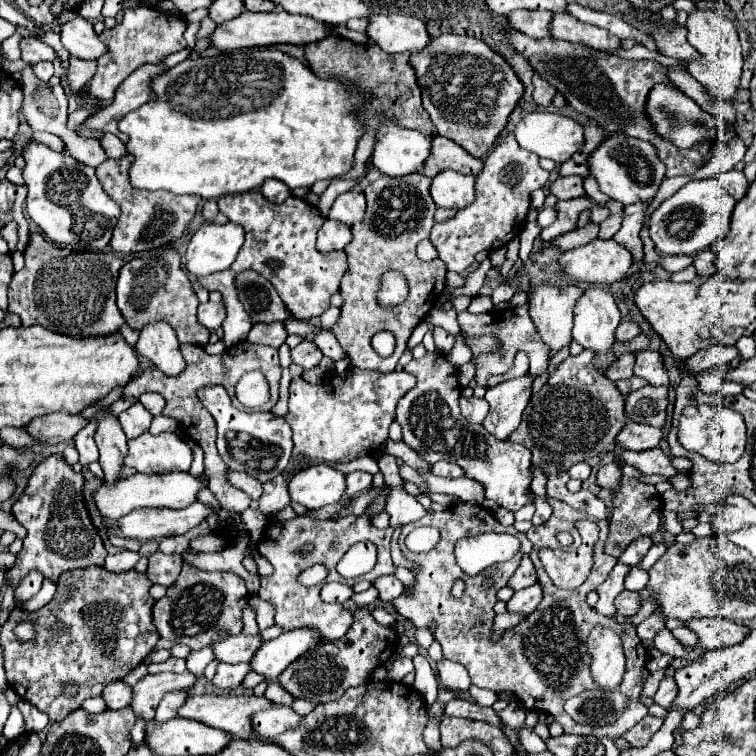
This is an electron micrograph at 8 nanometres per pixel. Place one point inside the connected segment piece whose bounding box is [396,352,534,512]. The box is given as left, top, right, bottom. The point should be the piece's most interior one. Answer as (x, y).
(429, 415)

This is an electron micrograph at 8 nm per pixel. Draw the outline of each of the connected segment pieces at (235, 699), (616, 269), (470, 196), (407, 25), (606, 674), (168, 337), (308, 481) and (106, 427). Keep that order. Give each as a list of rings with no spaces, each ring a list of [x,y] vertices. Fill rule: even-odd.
[[[198,694],[198,696],[192,696],[188,698],[180,710],[178,710],[178,716],[182,718],[190,718],[190,720],[198,720],[202,724],[208,724],[212,728],[218,728],[218,730],[226,730],[230,732],[232,736],[236,738],[248,738],[250,734],[254,734],[254,726],[252,726],[252,718],[256,712],[260,710],[268,710],[268,708],[274,708],[276,704],[270,702],[266,696],[220,696],[220,694]]]
[[[596,238],[594,242],[562,252],[558,256],[562,272],[570,276],[576,284],[584,282],[590,286],[612,284],[624,278],[632,266],[632,256],[614,240]]]
[[[440,172],[432,178],[432,198],[440,208],[466,208],[474,202],[474,176],[462,176],[460,172]]]
[[[388,14],[372,16],[366,34],[376,42],[384,52],[420,52],[432,40],[426,30],[426,22],[416,16]]]
[[[594,628],[590,632],[590,656],[592,656],[592,676],[608,690],[620,686],[624,676],[624,652],[618,634],[608,628]]]
[[[162,322],[142,328],[140,340],[136,342],[136,352],[148,358],[152,366],[156,366],[166,376],[178,376],[186,368],[176,332]]]
[[[324,464],[308,466],[290,480],[288,490],[292,502],[318,510],[342,500],[342,494],[346,492],[346,474]]]
[[[106,410],[96,416],[98,432],[96,432],[96,446],[100,450],[100,466],[104,470],[104,482],[114,484],[120,480],[122,460],[126,456],[126,436],[118,424],[116,416],[106,416]]]

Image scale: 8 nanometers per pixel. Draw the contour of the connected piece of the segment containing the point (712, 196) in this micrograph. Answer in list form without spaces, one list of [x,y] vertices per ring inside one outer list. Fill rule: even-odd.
[[[706,178],[706,180],[692,180],[686,186],[682,186],[672,198],[664,200],[662,206],[652,214],[650,218],[650,238],[656,244],[656,250],[660,254],[688,254],[690,250],[704,250],[704,248],[694,248],[694,246],[708,246],[712,244],[712,240],[716,240],[722,230],[730,224],[730,216],[732,210],[736,206],[736,200],[732,196],[728,196],[728,192],[718,184],[718,180],[714,178]],[[674,212],[684,212],[682,216],[682,228],[676,232],[670,232],[668,220]],[[660,226],[666,226],[668,234],[660,234]]]

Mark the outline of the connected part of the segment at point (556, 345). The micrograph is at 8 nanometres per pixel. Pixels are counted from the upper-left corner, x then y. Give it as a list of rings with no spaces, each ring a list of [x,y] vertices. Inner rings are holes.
[[[540,286],[530,298],[530,318],[540,334],[542,342],[550,348],[548,360],[554,358],[562,348],[572,344],[572,322],[574,306],[582,296],[580,286]]]

